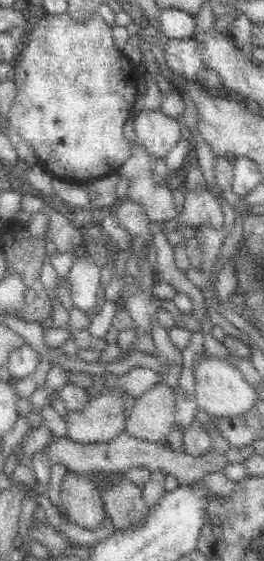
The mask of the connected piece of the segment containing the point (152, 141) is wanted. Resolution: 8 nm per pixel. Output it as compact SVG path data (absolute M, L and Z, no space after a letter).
M160 109L140 110L134 114L135 138L146 148L152 159L163 159L182 139L182 127L178 119L166 116Z

